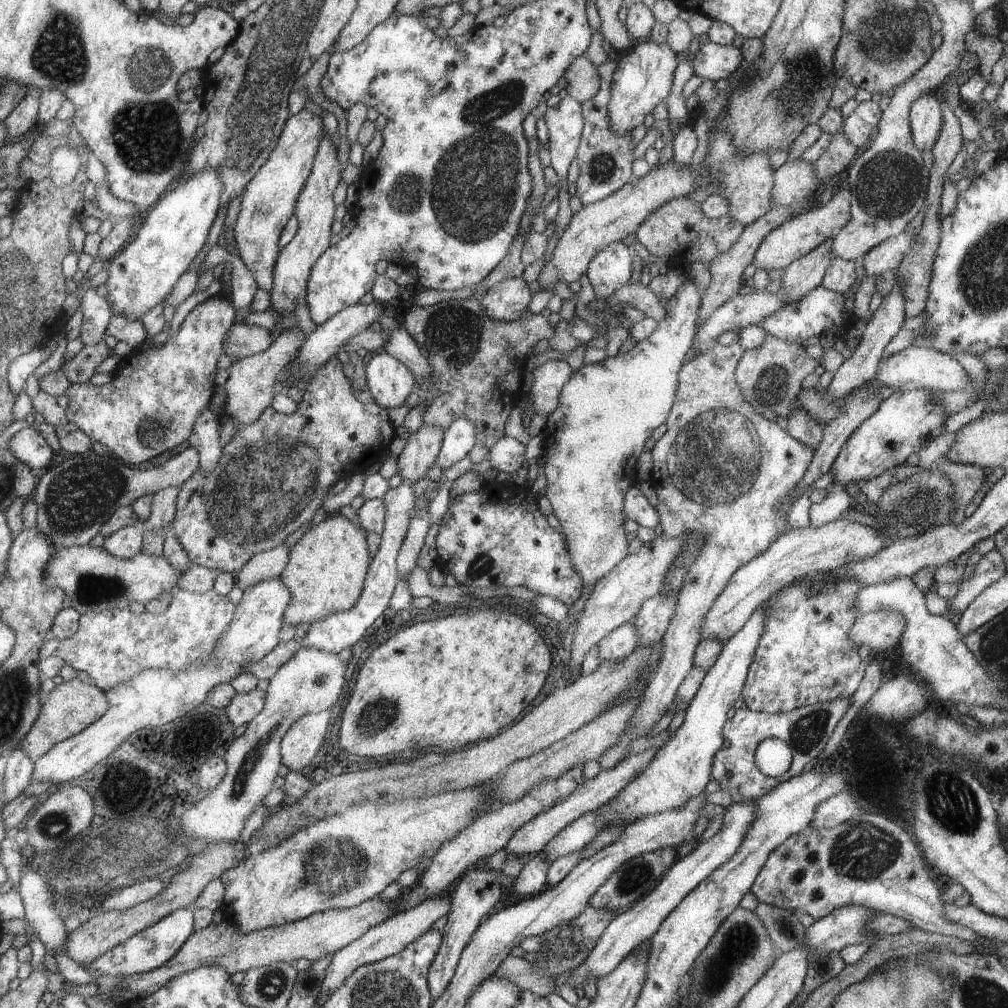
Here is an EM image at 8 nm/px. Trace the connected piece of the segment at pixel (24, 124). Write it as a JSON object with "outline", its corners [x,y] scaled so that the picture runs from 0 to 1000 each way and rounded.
{"outline":[[[26,86],[25,97],[22,97],[18,108],[6,119],[8,139],[18,140],[18,135],[28,131],[36,121],[36,111],[40,111],[41,91],[37,86]]]}

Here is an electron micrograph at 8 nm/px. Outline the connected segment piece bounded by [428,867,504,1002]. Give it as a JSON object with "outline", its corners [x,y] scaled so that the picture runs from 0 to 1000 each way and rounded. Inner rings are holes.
{"outline":[[[470,860],[464,863],[446,883],[447,903],[443,908],[444,915],[437,924],[439,929],[437,944],[425,967],[425,978],[431,994],[438,988],[448,973],[458,944],[469,932],[470,925],[476,919],[477,913],[484,910],[487,903],[497,899],[500,894],[496,873],[494,873],[495,866],[489,862],[482,862],[477,866]]]}

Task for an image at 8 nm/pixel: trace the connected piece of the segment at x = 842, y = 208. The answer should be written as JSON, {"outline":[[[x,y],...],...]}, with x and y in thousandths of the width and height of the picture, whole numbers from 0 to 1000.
{"outline":[[[837,187],[829,188],[825,198],[817,204],[806,205],[793,213],[780,218],[774,225],[763,231],[754,242],[753,248],[749,251],[747,262],[750,267],[760,269],[778,267],[786,260],[792,259],[795,255],[803,252],[809,245],[815,243],[819,238],[827,234],[844,218],[845,201],[842,191]]]}

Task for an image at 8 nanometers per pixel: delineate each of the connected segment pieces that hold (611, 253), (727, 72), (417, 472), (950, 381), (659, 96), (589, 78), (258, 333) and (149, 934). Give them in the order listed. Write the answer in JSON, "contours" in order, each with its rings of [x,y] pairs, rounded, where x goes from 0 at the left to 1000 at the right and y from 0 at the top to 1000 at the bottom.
{"contours":[[[[616,239],[606,241],[585,260],[583,278],[591,296],[599,297],[626,278],[630,250]]],[[[696,44],[687,58],[688,71],[706,82],[726,76],[735,65],[735,49],[727,45]]],[[[421,422],[415,429],[407,430],[407,435],[404,436],[403,443],[395,454],[395,471],[397,471],[404,480],[411,480],[419,476],[425,466],[433,459],[436,450],[438,449],[438,442],[440,438],[440,427],[434,422]]],[[[908,342],[874,357],[868,377],[887,388],[950,388],[962,378],[956,365],[942,351]]],[[[635,42],[631,44],[613,63],[612,72],[608,76],[607,99],[604,101],[604,119],[608,129],[621,132],[639,121],[639,115],[647,111],[647,107],[665,94],[667,73],[673,63],[671,51],[661,44]]],[[[577,55],[563,69],[561,76],[563,95],[577,103],[593,92],[595,77],[590,65],[580,55]]],[[[234,321],[224,335],[224,352],[230,357],[242,356],[263,349],[272,337],[272,331],[264,325]]],[[[190,901],[176,902],[168,910],[164,910],[151,920],[127,931],[121,938],[116,938],[101,946],[91,956],[85,957],[84,961],[90,967],[98,964],[100,967],[122,967],[127,969],[133,966],[148,965],[164,957],[169,953],[169,950],[177,946],[180,939],[190,930],[193,923],[194,907],[190,907]]]]}

